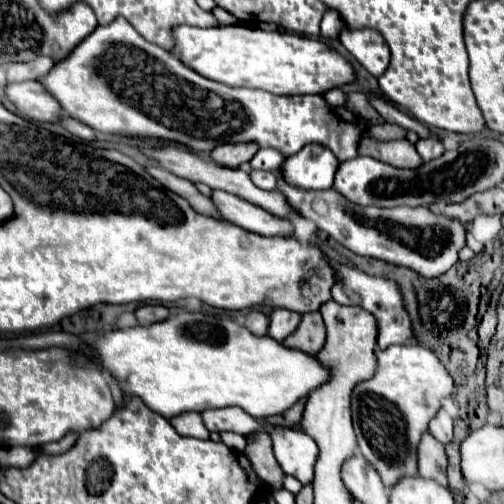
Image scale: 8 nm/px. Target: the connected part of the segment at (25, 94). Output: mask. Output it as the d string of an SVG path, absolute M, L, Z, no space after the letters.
M36 81L10 83L6 85L6 97L14 103L14 107L32 121L50 121L54 123L62 113L58 101L44 91Z

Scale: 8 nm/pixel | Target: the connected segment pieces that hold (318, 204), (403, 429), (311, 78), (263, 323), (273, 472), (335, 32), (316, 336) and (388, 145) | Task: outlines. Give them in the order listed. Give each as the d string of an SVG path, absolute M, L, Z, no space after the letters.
M280 169L276 171L276 179L282 195L290 199L290 205L294 205L304 219L316 223L320 231L328 233L338 243L342 243L344 237L344 247L348 243L348 249L356 255L402 265L424 277L438 277L458 261L458 251L466 245L466 229L460 221L436 217L426 207L392 207L390 211L380 207L358 207L338 195L334 187L326 191L302 191L300 187L290 187L290 183L282 179Z
M392 345L386 351L378 351L376 357L378 357L378 367L374 377L358 383L352 393L352 419L354 419L354 431L358 437L360 455L378 471L388 493L390 487L398 483L398 479L418 473L416 451L420 437L422 433L428 431L428 423L438 413L442 399L452 397L456 385L450 373L446 371L446 367L440 363L440 359L422 345L412 345L412 347Z
M190 25L172 31L180 61L200 75L230 85L264 89L274 95L324 95L330 89L356 81L352 63L324 41L286 31L262 31L244 25L198 29Z
M254 309L254 311L250 311L250 313L246 315L246 323L244 323L244 325L246 325L254 335L264 335L264 333L268 333L268 323L270 323L268 315Z
M256 431L254 437L248 441L244 455L252 461L254 471L258 473L258 477L260 477L272 491L282 489L284 473L282 473L278 461L274 459L270 435L266 435L264 431Z
M326 9L320 27L322 27L322 37L332 39L332 37L340 35L340 31L344 29L344 23L342 23L342 17L338 15L336 9Z
M320 311L302 315L298 329L284 339L284 345L306 353L318 353L324 347L324 323Z
M362 129L362 143L358 143L358 155L368 155L402 169L416 169L422 165L422 159L412 143L408 143L406 139L376 141L370 137L368 129Z

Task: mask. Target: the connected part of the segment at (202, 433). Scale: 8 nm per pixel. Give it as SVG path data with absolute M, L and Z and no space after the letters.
M178 415L178 417L170 419L170 425L172 425L180 435L186 435L186 437L206 439L206 437L210 435L208 429L204 427L200 415Z

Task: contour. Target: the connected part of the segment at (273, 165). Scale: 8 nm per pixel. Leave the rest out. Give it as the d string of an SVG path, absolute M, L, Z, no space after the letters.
M262 149L254 155L254 159L248 163L252 169L264 169L264 171L276 171L284 163L284 155L278 155L274 149Z

